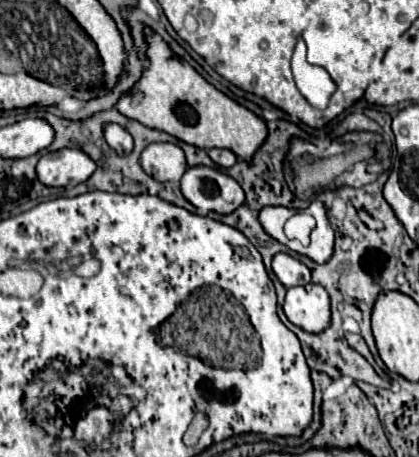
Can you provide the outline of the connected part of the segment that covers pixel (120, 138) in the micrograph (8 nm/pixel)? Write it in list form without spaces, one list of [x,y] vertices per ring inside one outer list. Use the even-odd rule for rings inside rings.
[[[119,125],[105,127],[105,141],[117,155],[129,155],[133,151],[133,137]]]

